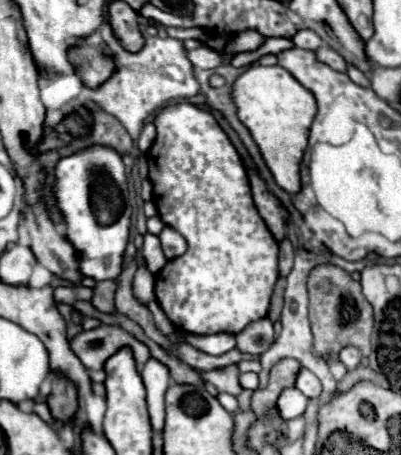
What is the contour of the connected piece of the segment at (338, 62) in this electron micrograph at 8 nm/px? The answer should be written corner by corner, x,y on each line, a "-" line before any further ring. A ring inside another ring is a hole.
320,47
316,51
316,59
322,61
322,63
326,63
328,67
332,67
334,71
344,71
346,69
344,57
340,53
336,53
334,49
330,49
330,47

